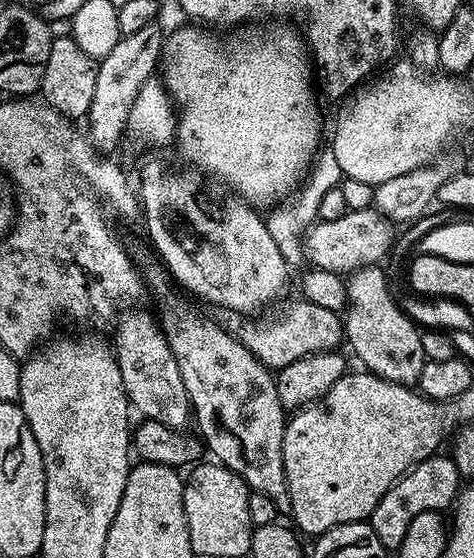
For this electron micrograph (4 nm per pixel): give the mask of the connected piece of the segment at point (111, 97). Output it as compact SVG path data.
M154 22L147 26L142 26L135 34L122 36L115 48L109 54L99 60L97 64L97 77L95 78L95 98L91 98L91 106L87 117L87 135L94 148L102 154L113 154L113 151L121 144L121 139L126 139L129 127L128 119L131 115L131 106L135 103L135 98L139 90L148 80L154 79L156 70L163 60L165 51L166 33L161 33L160 23Z

